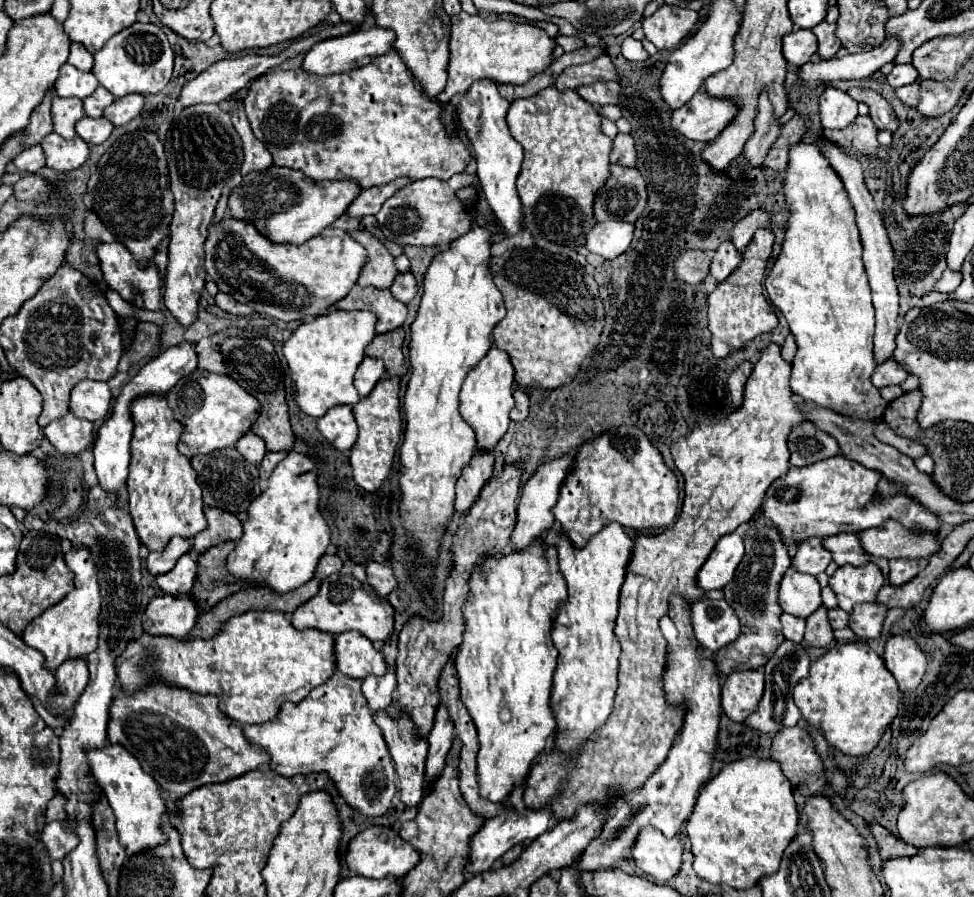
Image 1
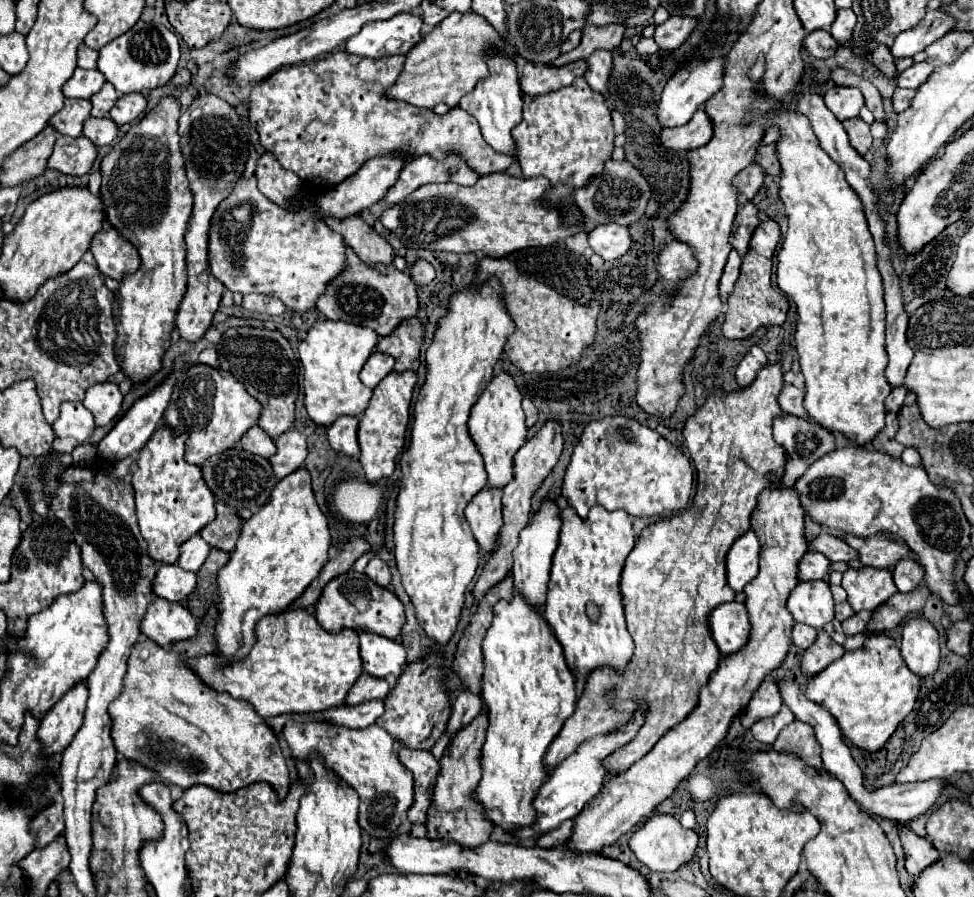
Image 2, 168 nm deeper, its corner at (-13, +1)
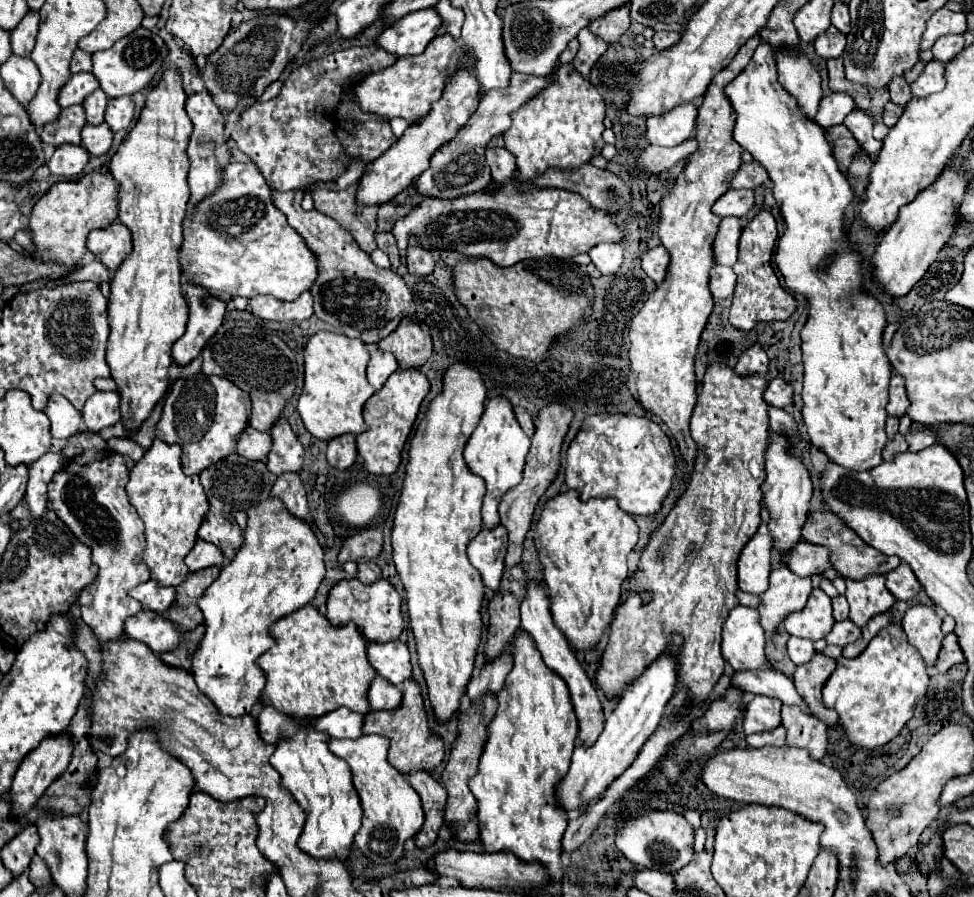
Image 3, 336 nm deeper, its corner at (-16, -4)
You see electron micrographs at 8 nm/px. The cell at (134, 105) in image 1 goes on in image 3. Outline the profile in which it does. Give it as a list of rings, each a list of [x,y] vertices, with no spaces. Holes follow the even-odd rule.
[[[116,97],[108,101],[106,119],[110,129],[116,133],[120,129],[128,129],[134,121],[134,101],[132,97]]]

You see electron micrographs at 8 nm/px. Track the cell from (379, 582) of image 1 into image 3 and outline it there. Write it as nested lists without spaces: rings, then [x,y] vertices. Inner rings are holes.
[[[362,561],[362,563],[358,563],[358,579],[366,585],[372,581],[378,581],[378,579],[382,579],[382,569],[372,561],[366,561],[366,563]]]

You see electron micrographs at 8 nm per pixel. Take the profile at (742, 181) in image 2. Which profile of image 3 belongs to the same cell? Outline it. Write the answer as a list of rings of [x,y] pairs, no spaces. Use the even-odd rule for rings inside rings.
[[[728,189],[712,207],[712,211],[720,217],[744,217],[754,205],[754,191],[752,189]]]

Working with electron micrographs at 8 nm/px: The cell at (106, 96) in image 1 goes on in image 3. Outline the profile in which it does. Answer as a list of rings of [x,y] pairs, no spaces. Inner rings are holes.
[[[96,89],[94,93],[90,93],[82,105],[84,105],[84,111],[86,111],[86,121],[88,121],[90,125],[100,125],[100,123],[104,123],[104,113],[106,113],[106,105],[108,105],[108,95],[102,93],[102,89]]]

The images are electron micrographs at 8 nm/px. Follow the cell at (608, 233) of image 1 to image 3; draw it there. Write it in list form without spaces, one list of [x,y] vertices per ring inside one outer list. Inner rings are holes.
[[[600,243],[588,251],[590,259],[602,275],[614,275],[622,265],[624,245],[622,243]]]

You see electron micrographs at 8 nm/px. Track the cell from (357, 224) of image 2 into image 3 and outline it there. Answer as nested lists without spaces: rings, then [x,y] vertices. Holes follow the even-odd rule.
[[[332,181],[326,183],[316,183],[312,185],[312,199],[314,199],[314,209],[332,217],[340,227],[344,227],[356,243],[360,245],[362,251],[372,253],[376,251],[376,207],[356,207],[354,205],[356,197],[356,185],[336,191]]]

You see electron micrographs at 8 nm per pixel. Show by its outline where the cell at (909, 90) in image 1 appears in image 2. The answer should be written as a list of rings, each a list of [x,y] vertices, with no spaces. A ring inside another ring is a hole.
[[[895,88],[895,94],[893,94],[893,110],[895,112],[903,112],[905,108],[909,108],[909,100],[913,100],[913,90]]]

